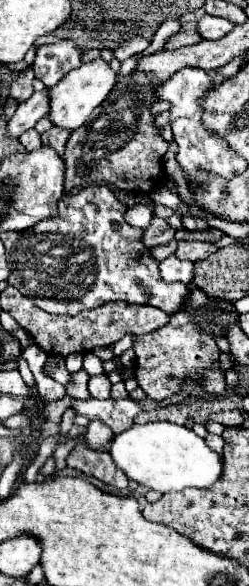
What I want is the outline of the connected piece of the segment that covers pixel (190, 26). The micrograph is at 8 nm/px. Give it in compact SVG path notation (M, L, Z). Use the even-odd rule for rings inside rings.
M188 21L188 23L182 23L182 29L166 41L164 49L178 49L182 45L194 45L198 41L202 41L202 37L196 31L196 21Z

